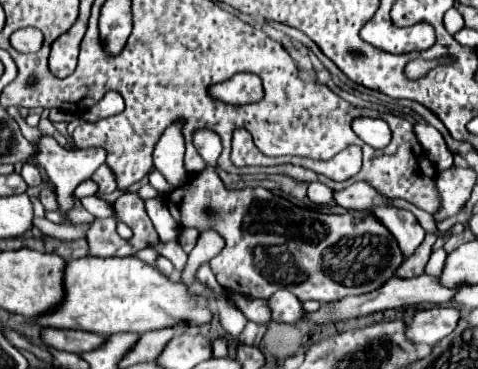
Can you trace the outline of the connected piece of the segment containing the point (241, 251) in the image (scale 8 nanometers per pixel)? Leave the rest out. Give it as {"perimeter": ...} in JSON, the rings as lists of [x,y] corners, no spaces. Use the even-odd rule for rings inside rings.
{"perimeter":[[[199,129],[193,133],[193,145],[205,159],[205,169],[193,175],[183,187],[175,189],[165,197],[165,205],[171,217],[181,229],[217,231],[225,239],[225,249],[211,259],[211,271],[215,273],[221,287],[241,293],[247,297],[269,299],[275,291],[287,289],[299,301],[315,299],[319,303],[337,301],[347,295],[361,295],[381,287],[395,269],[401,265],[403,255],[393,239],[393,235],[375,219],[369,211],[345,211],[345,213],[321,213],[317,209],[297,207],[289,199],[279,197],[263,187],[245,187],[245,189],[227,189],[217,173],[217,157],[221,155],[221,139],[211,129]],[[215,207],[219,211],[217,221],[201,215],[201,209]]]}

